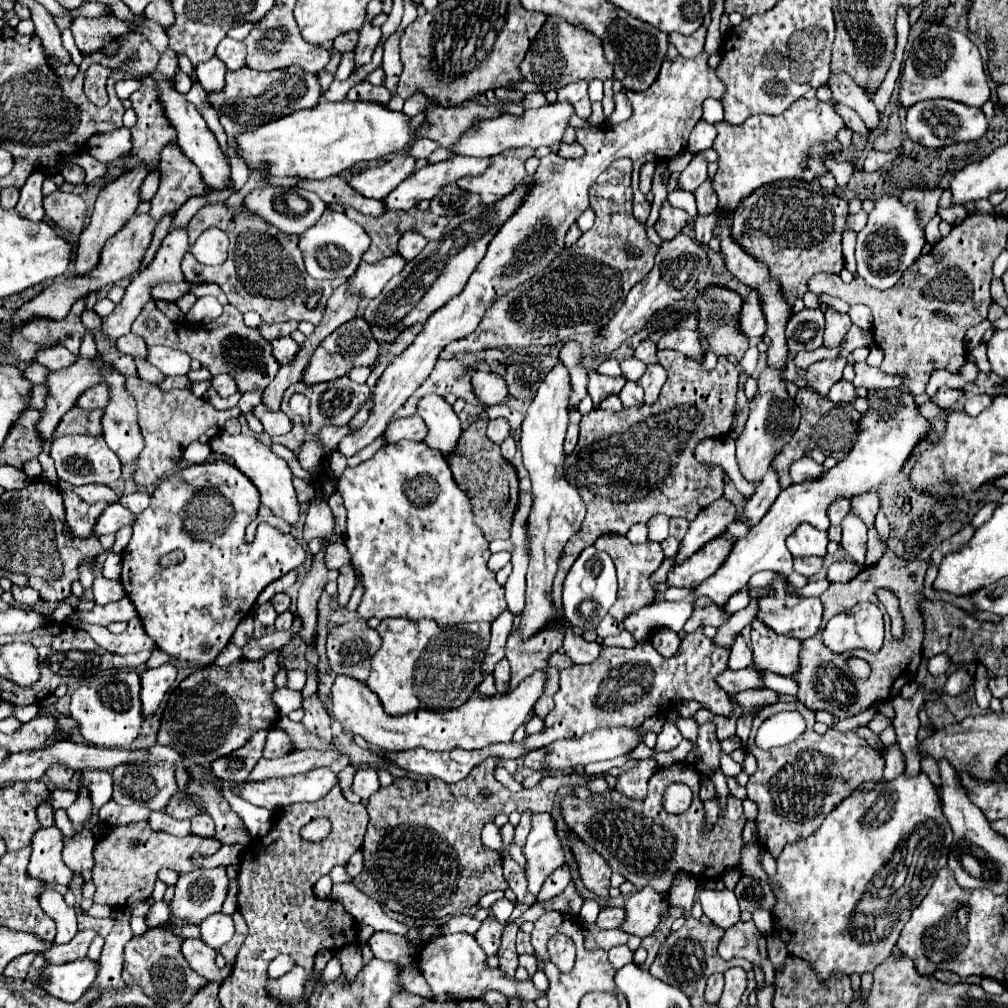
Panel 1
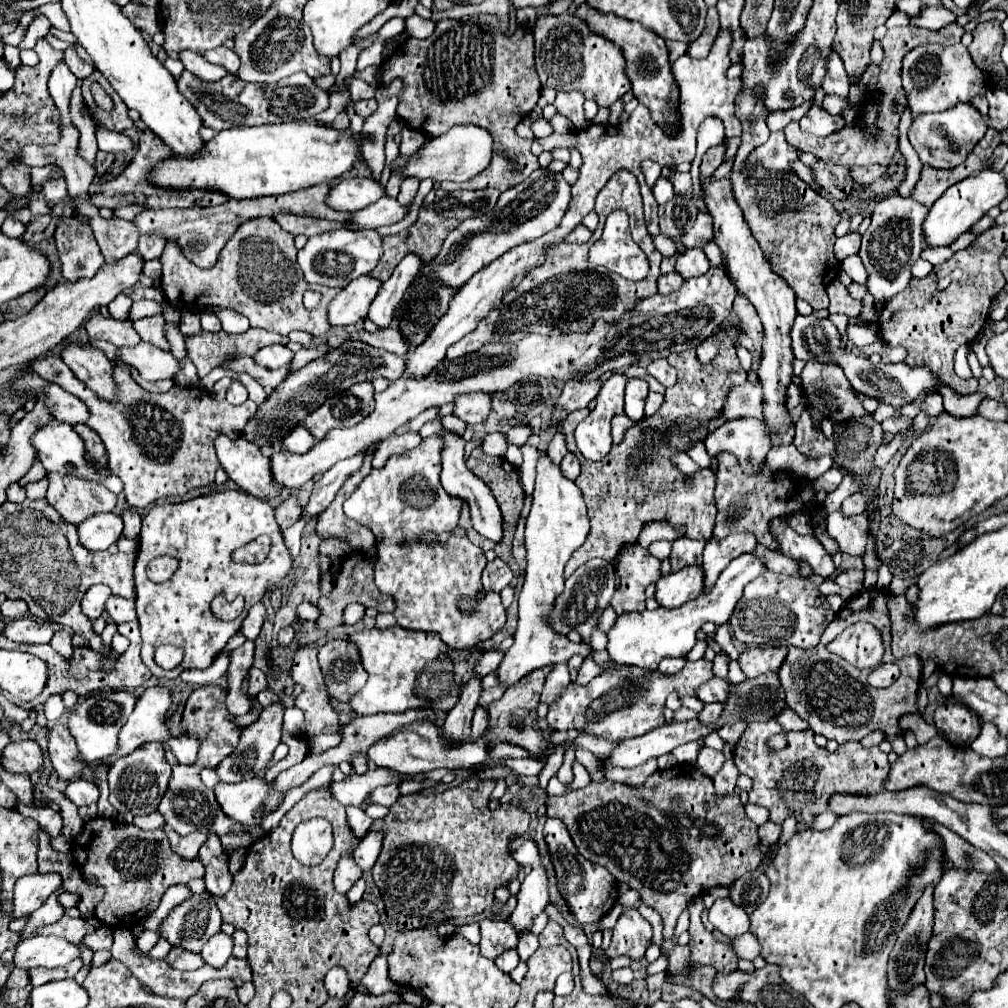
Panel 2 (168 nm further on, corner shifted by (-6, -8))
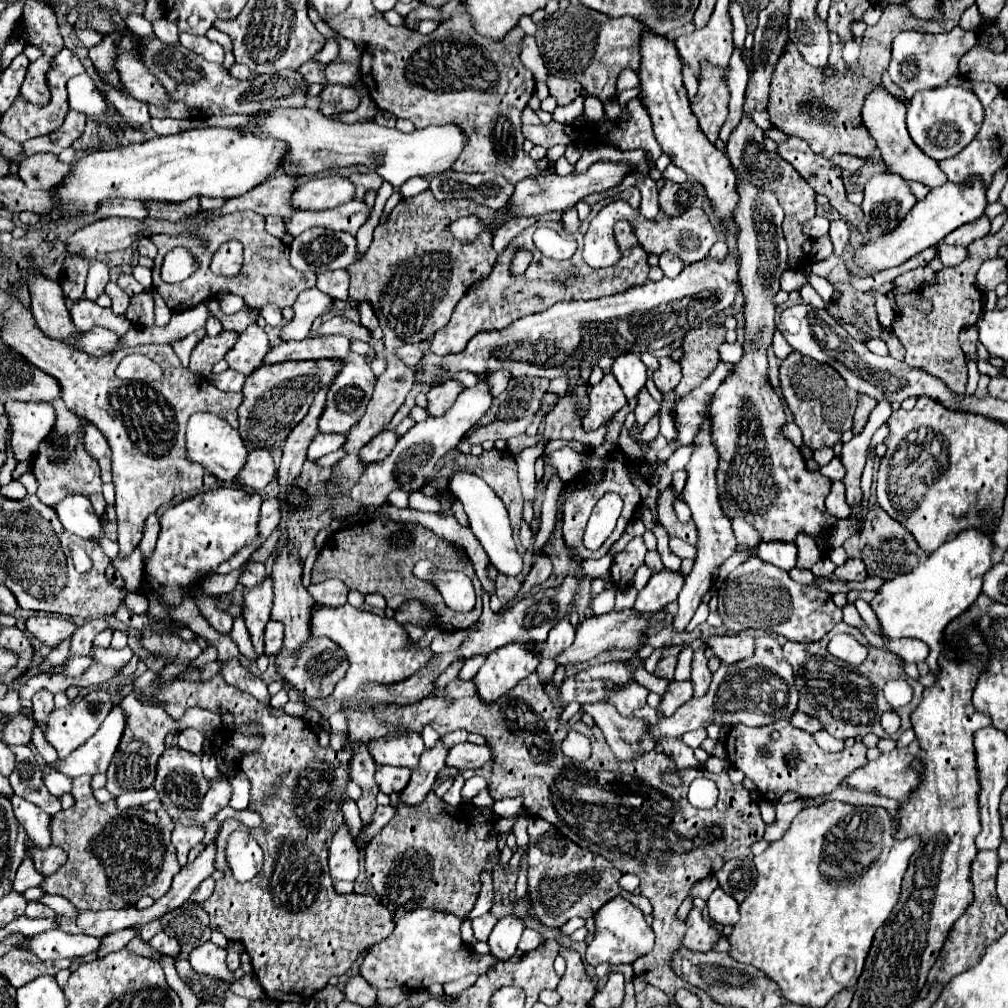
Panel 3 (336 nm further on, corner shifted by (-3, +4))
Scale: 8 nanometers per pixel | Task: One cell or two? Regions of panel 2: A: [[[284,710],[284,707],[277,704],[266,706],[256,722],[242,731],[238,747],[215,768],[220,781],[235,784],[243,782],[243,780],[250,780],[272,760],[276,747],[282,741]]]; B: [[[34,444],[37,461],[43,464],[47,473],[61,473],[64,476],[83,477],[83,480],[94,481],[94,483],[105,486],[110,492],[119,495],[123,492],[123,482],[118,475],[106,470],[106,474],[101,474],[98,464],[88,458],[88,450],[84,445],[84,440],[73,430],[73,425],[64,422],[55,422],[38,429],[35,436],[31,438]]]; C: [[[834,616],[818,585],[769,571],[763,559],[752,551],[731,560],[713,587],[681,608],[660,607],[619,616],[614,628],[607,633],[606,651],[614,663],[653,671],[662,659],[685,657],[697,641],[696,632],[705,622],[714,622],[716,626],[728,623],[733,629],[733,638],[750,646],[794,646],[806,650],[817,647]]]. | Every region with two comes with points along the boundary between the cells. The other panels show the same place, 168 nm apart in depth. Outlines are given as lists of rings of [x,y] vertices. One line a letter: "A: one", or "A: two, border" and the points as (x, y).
A: one
B: one
C: two, border (769, 571), (758, 575), (742, 589), (742, 594), (734, 605), (728, 623)

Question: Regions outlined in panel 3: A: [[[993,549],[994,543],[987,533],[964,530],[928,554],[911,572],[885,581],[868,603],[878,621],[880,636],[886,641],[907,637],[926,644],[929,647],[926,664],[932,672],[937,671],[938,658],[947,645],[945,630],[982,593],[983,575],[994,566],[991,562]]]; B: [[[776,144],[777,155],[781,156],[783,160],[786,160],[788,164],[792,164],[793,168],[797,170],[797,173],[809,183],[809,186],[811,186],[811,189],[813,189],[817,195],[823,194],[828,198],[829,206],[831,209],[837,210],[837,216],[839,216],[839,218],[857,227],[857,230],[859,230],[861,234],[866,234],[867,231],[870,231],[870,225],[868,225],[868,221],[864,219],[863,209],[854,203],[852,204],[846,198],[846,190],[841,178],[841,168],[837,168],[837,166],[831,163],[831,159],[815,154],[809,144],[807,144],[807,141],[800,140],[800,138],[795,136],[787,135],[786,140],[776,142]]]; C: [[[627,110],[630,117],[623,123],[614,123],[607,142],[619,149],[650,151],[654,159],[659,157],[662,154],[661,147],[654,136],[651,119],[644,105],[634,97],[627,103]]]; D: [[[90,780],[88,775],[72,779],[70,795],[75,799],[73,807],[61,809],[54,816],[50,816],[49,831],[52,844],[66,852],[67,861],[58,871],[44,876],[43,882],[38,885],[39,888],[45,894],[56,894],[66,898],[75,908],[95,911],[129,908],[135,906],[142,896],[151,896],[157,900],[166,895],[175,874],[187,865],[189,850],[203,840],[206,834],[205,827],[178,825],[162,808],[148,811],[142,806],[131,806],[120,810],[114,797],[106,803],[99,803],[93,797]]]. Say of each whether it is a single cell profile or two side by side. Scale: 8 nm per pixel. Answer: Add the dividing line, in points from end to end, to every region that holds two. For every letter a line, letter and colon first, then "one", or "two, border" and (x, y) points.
A: one
B: one
C: one
D: two, border (177, 824), (172, 829), (169, 838), (180, 867)

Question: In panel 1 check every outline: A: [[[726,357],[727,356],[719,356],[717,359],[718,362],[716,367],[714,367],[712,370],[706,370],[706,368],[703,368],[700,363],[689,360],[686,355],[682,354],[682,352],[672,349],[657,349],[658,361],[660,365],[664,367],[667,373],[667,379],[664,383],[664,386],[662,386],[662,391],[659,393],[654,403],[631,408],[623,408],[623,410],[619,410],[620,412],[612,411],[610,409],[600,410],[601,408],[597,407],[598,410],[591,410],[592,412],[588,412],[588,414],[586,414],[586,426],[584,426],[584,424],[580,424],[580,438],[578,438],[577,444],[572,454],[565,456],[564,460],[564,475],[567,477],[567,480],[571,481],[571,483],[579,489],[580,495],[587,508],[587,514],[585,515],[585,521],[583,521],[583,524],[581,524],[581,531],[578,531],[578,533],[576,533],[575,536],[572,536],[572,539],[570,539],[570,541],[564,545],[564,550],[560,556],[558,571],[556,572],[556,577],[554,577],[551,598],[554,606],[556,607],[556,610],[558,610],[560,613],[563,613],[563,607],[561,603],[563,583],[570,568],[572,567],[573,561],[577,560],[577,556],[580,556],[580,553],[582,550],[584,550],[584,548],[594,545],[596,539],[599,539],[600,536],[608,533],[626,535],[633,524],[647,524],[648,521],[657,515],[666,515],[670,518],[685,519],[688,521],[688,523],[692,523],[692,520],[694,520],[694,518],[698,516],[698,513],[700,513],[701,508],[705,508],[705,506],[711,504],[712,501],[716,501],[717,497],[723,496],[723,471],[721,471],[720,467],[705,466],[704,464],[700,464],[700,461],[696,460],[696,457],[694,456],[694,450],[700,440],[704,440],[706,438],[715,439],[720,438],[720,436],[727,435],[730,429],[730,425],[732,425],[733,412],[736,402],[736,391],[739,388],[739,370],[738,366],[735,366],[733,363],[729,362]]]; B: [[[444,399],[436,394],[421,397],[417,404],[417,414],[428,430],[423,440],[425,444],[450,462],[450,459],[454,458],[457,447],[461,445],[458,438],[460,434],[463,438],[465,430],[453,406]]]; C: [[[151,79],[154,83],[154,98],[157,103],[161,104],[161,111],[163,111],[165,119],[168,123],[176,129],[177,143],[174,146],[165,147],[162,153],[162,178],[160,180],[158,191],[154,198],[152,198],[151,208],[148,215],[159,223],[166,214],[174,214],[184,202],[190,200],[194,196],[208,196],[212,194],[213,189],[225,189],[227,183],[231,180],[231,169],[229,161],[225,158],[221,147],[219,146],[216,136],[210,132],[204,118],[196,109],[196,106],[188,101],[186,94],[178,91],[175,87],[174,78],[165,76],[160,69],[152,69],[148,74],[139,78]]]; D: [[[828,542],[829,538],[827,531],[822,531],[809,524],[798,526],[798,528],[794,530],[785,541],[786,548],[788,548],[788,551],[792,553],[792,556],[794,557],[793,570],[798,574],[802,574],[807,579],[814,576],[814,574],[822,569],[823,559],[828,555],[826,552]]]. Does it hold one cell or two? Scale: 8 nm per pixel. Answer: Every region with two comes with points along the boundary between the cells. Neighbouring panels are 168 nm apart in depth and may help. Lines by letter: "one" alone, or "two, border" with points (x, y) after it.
A: one
B: one
C: two, border (177, 142), (178, 148), (199, 170), (203, 180), (212, 189)
D: two, border (794, 557), (815, 555), (818, 558), (823, 558)

